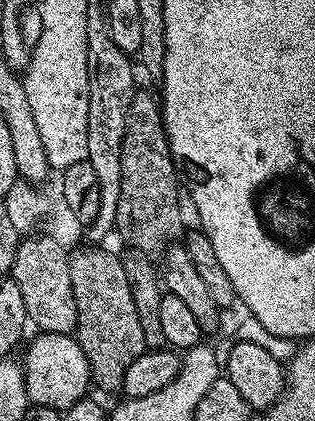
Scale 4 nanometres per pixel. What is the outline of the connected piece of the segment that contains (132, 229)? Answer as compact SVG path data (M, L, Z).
M138 88L127 111L127 127L123 135L123 183L119 183L119 207L117 208L116 232L126 241L130 250L148 255L160 254L167 243L178 240L181 233L181 201L177 198L179 170L169 155L169 140L165 126L161 124L161 107L156 96Z

